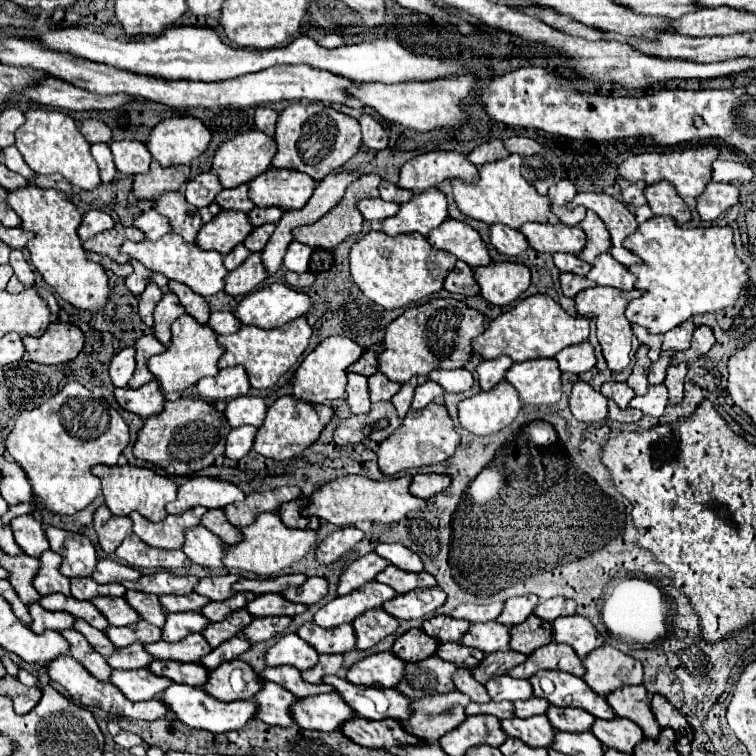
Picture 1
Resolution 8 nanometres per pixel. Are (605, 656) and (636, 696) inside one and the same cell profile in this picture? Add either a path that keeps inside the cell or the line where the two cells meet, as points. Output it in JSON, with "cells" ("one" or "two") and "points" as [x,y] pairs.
{"cells":"two","points":[[606,698],[608,697],[608,695],[611,695],[614,691],[620,690],[622,687],[638,686],[643,684]]}

